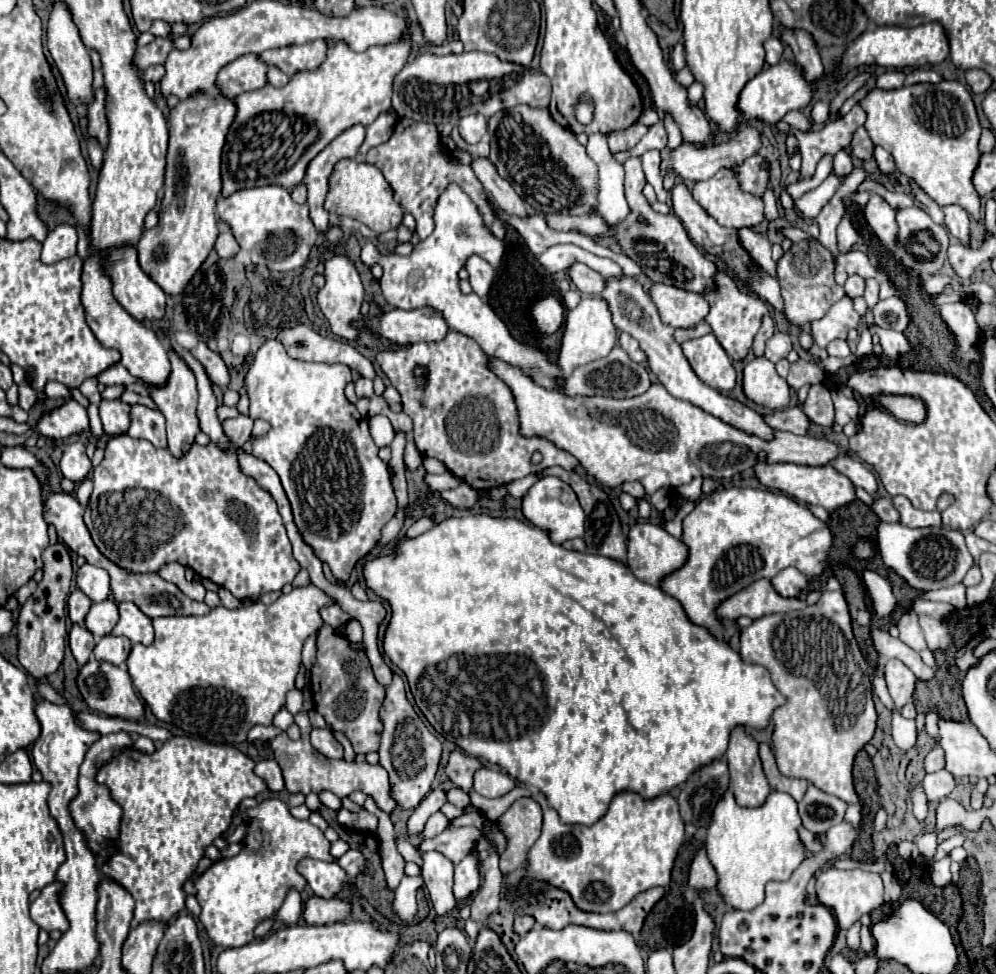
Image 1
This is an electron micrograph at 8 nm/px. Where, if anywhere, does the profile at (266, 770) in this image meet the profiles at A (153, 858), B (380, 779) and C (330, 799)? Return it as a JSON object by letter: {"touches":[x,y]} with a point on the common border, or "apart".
{"A":{"touches":[260,776]},"B":{"touches":[281,770]},"C":"apart"}

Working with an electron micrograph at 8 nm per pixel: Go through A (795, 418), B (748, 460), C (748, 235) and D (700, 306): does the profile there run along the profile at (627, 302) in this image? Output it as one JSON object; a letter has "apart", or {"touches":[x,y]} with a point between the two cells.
{"A":{"touches":[766,423]},"B":{"touches":[711,413]},"C":"apart","D":{"touches":[659,312]}}

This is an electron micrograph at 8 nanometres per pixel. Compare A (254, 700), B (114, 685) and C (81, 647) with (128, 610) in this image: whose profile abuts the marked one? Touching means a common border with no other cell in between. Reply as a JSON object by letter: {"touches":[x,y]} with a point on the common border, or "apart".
{"A":{"touches":[154,636]},"B":"apart","C":"apart"}

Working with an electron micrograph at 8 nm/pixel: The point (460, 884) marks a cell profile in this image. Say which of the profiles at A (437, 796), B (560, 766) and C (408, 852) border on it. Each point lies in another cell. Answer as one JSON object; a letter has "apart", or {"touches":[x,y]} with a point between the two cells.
{"A":"apart","B":"apart","C":"apart"}

